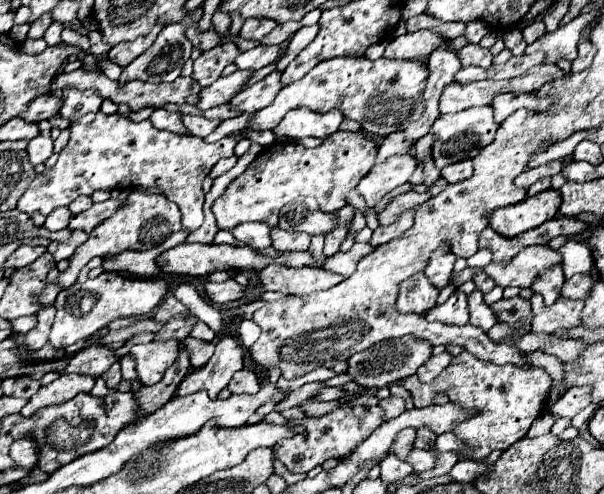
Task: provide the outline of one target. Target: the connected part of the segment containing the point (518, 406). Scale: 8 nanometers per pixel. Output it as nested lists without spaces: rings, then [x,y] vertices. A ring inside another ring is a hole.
[[[461,352],[457,358],[453,358],[451,364],[429,384],[419,382],[415,374],[401,380],[401,384],[411,392],[415,408],[431,406],[435,394],[445,392],[451,402],[463,408],[479,410],[475,418],[461,422],[453,430],[453,434],[467,444],[467,454],[459,454],[459,458],[471,460],[485,458],[493,450],[507,450],[517,440],[525,438],[533,420],[545,412],[545,396],[551,388],[551,382],[551,376],[541,368],[519,370],[515,366],[495,366],[491,362],[477,360],[473,354],[467,352]]]

